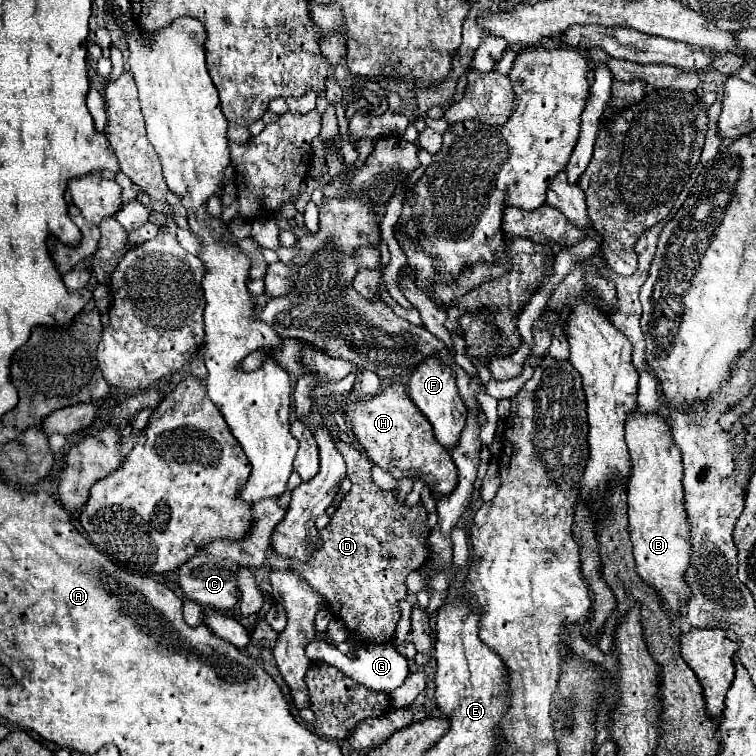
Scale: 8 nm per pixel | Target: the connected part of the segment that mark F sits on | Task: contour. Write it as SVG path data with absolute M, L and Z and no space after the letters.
M435 356L425 360L411 374L409 396L415 402L415 406L423 412L423 416L431 422L433 434L439 440L439 444L443 444L443 448L447 448L447 450L455 448L459 442L459 436L465 428L465 416L467 416L465 404L463 404L463 400L457 392L457 386L455 386L455 372Z

